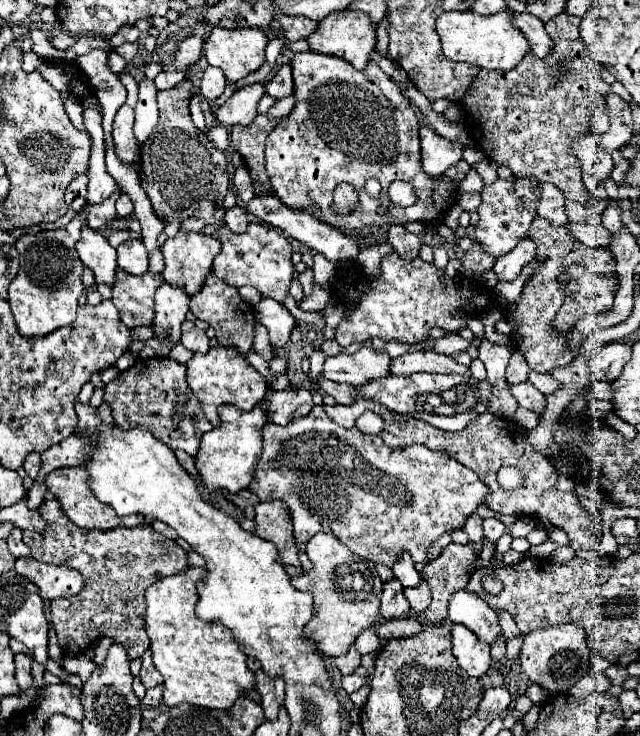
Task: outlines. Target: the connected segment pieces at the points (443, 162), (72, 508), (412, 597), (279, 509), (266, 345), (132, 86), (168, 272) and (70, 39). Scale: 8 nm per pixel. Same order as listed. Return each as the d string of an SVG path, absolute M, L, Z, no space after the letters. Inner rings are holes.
M420 126L420 146L422 146L422 170L424 174L438 178L446 168L458 164L462 158L462 144L452 142L436 134L430 126Z
M58 468L54 472L50 472L44 480L44 484L48 486L48 490L54 494L54 498L62 504L62 510L64 514L82 530L112 530L116 526L126 526L126 528L132 528L132 526L138 526L138 524L150 524L150 518L144 518L144 516L138 516L138 514L130 514L130 516L118 516L112 508L106 508L106 504L98 504L96 496L90 492L88 484L86 484L86 470L82 468Z
M422 580L414 588L404 588L404 596L406 596L412 610L424 612L428 608L428 604L430 604L430 586Z
M258 502L254 504L254 534L262 540L272 542L278 548L278 562L300 566L296 542L292 538L292 524L284 504L278 502Z
M256 324L254 350L256 350L260 356L268 358L268 362L272 360L272 346L270 346L270 342L268 342L268 332L266 332L266 328L262 328L262 324Z
M120 74L120 80L122 80L122 84L128 90L128 100L126 102L136 104L138 102L138 82L132 76L128 76L128 74Z
M178 232L178 236L166 240L166 244L160 250L166 262L166 268L162 272L164 280L176 288L182 288L188 296L194 296L202 290L206 276L212 272L212 260L220 252L220 244L212 236L202 236L198 232L188 232L188 234Z
M62 30L62 32L58 32L58 34L52 38L52 42L56 42L56 48L58 48L58 50L66 50L66 48L74 46L76 38L74 38L70 32Z

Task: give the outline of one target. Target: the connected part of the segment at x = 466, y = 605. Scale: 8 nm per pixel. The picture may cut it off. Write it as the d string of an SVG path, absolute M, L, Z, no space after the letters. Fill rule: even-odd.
M466 590L456 592L450 598L448 620L452 624L464 624L478 636L478 640L486 644L494 644L504 636L498 614L478 594L470 594Z

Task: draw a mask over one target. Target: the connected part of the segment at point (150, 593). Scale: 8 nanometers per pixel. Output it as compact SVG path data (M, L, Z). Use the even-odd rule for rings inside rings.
M190 566L188 570L160 578L152 586L146 588L146 618L144 618L144 628L150 638L150 652L154 660L154 668L164 676L164 700L168 706L178 706L182 702L192 704L192 706L202 706L202 708L218 708L226 710L232 708L236 698L254 688L254 672L246 666L246 654L234 644L234 638L230 636L230 630L222 626L220 622L202 622L196 612L196 582L206 576L204 568L194 568Z

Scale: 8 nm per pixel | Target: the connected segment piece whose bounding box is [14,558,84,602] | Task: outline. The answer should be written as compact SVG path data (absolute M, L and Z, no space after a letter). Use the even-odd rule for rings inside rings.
M18 558L14 570L38 586L44 602L76 596L82 590L84 582L82 574L74 572L72 568L42 564L34 558Z

